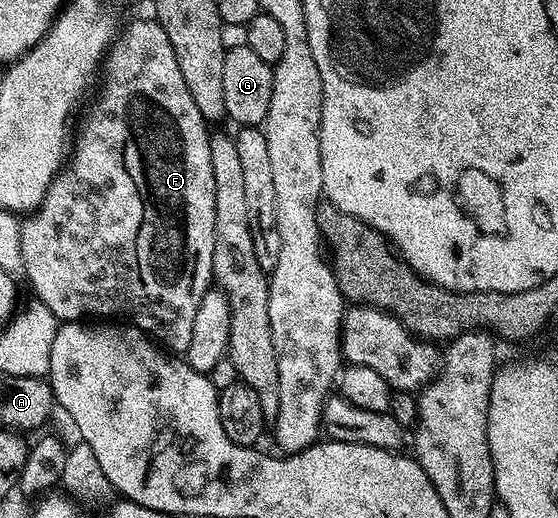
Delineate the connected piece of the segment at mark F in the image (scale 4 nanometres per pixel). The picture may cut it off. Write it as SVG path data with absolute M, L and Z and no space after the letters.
M148 19L135 21L126 29L104 56L99 98L88 111L83 130L74 134L69 160L39 208L22 218L22 274L37 300L53 311L56 322L115 319L120 313L124 322L136 325L148 338L183 355L193 336L197 306L213 285L211 133L185 87L165 27Z

